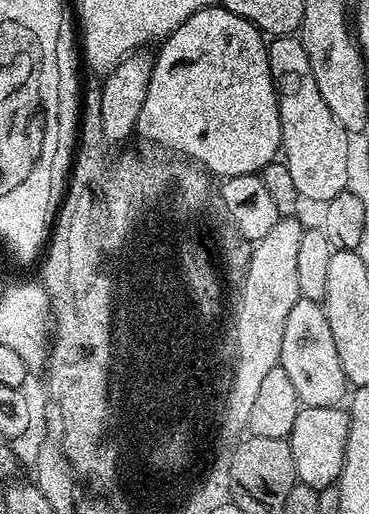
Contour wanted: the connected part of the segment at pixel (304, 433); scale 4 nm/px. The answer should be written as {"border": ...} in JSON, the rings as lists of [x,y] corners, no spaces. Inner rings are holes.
{"border":[[[302,406],[299,416],[295,416],[295,428],[291,428],[287,439],[291,456],[295,456],[298,483],[316,491],[334,485],[340,479],[345,463],[348,435],[349,415],[341,406]]]}

